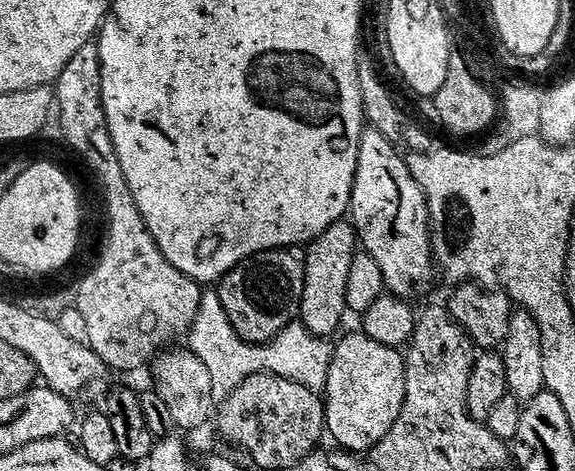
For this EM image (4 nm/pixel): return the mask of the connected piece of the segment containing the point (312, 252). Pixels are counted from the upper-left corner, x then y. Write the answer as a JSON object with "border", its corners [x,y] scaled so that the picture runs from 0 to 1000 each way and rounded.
{"border":[[[590,471],[570,480],[550,507],[541,510],[530,529],[522,686],[544,713],[579,715],[579,705],[595,688],[595,669],[603,669],[605,573],[612,569],[612,548],[623,524],[614,473]]]}

